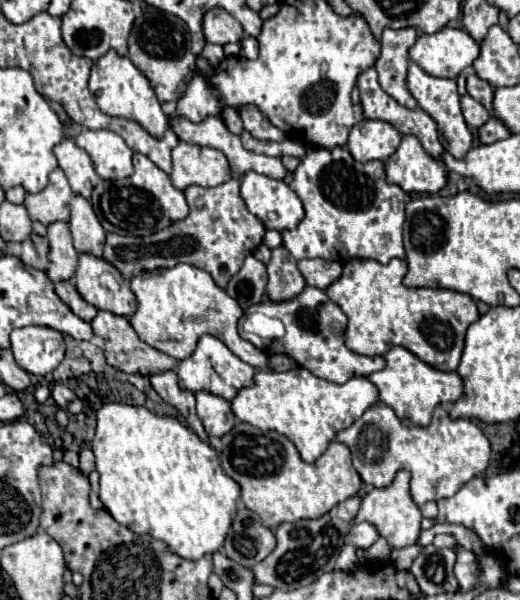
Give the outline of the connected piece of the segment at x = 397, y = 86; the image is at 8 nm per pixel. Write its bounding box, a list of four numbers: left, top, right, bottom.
[375,27,419,109]

